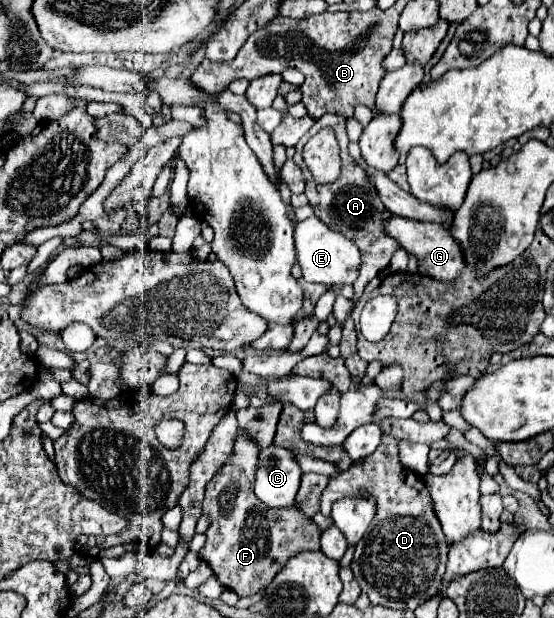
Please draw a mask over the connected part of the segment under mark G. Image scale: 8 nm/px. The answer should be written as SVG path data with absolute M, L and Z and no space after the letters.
M393 216L387 222L387 230L389 230L389 236L397 238L397 242L407 252L417 256L417 260L419 260L419 274L425 274L429 278L443 280L443 282L455 282L459 278L461 270L465 268L465 258L463 258L461 244L441 224L417 222L417 220L407 220L407 218Z

